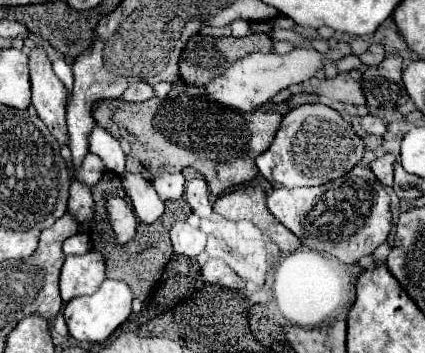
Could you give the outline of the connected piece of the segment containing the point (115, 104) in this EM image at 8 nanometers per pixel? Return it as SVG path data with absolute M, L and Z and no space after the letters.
M185 94L181 98L151 98L147 102L125 102L121 98L99 100L93 106L93 118L115 138L127 140L131 144L131 156L153 176L195 168L205 176L213 196L251 182L259 172L255 158L271 146L281 124L281 114L261 110L239 112L203 96Z

